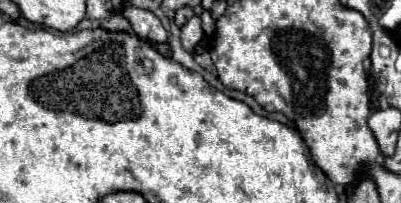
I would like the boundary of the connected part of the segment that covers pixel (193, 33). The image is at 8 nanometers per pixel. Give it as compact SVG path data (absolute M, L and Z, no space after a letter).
M191 17L183 27L181 27L181 43L185 47L185 51L193 51L199 41L203 39L203 29L201 29L201 19L199 17Z

